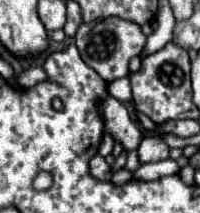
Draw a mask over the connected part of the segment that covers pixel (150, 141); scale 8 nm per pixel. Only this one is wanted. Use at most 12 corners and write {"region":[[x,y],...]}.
{"region":[[141,129],[137,147],[139,163],[153,163],[169,157],[169,147],[161,137]]}

